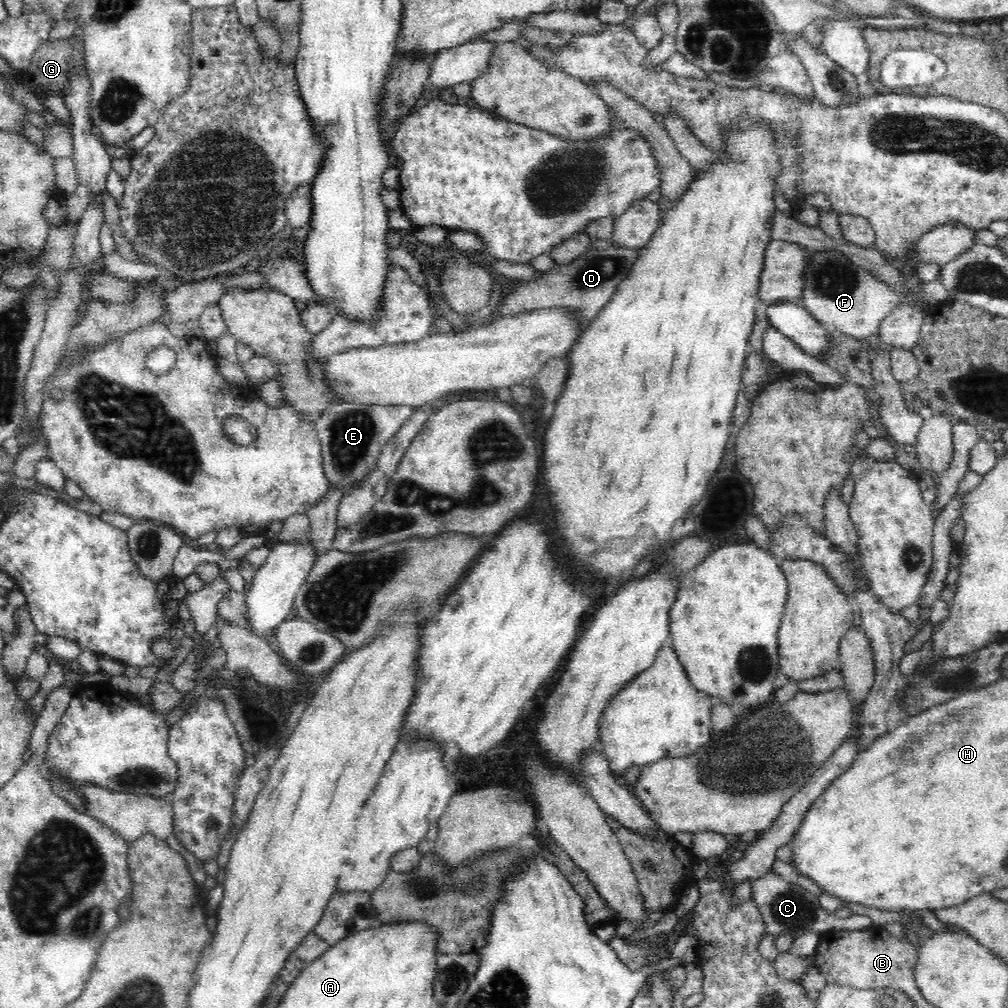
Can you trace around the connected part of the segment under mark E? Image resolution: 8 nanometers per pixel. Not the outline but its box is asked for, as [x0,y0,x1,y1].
[315,401,414,492]

